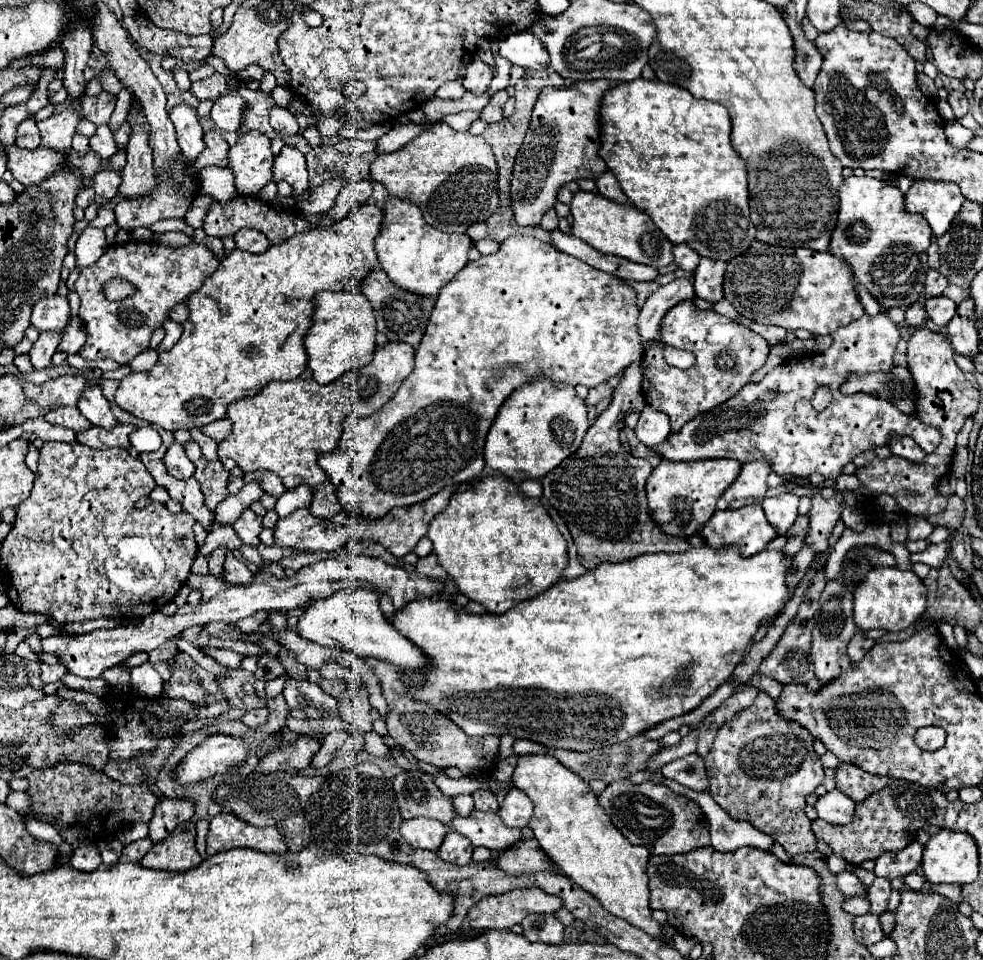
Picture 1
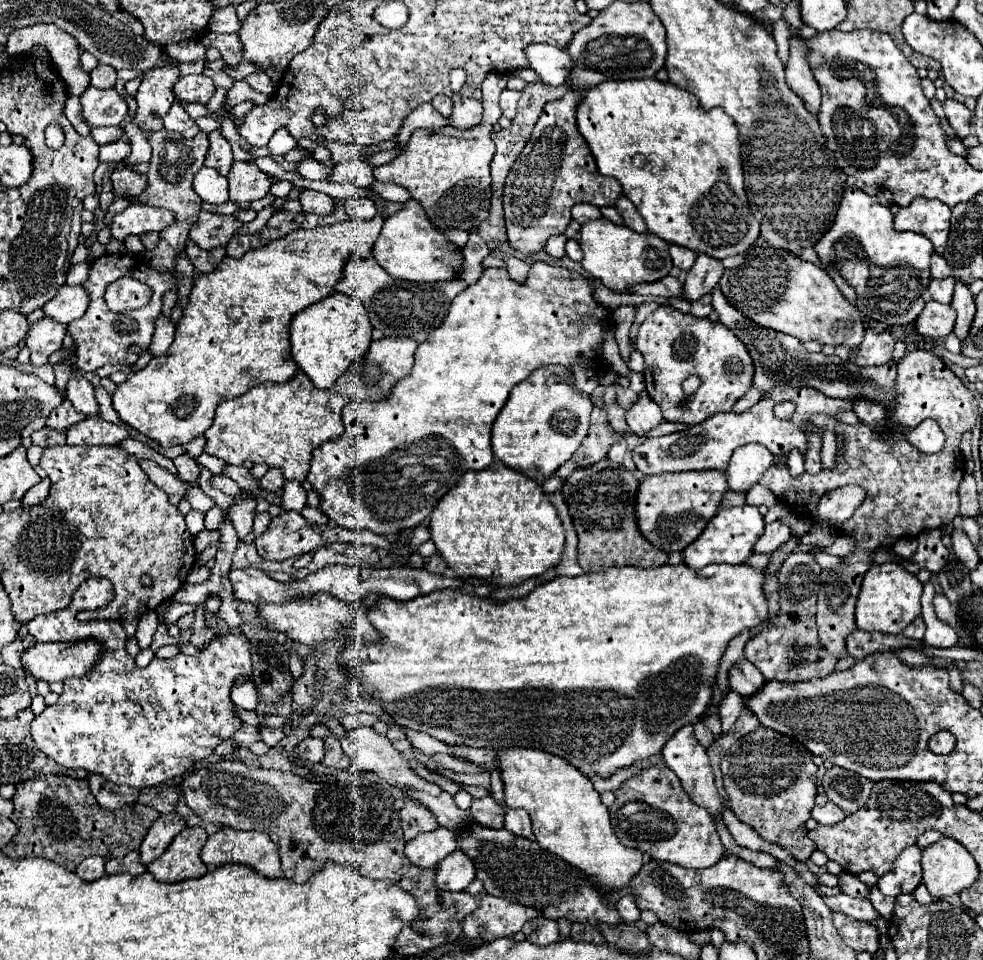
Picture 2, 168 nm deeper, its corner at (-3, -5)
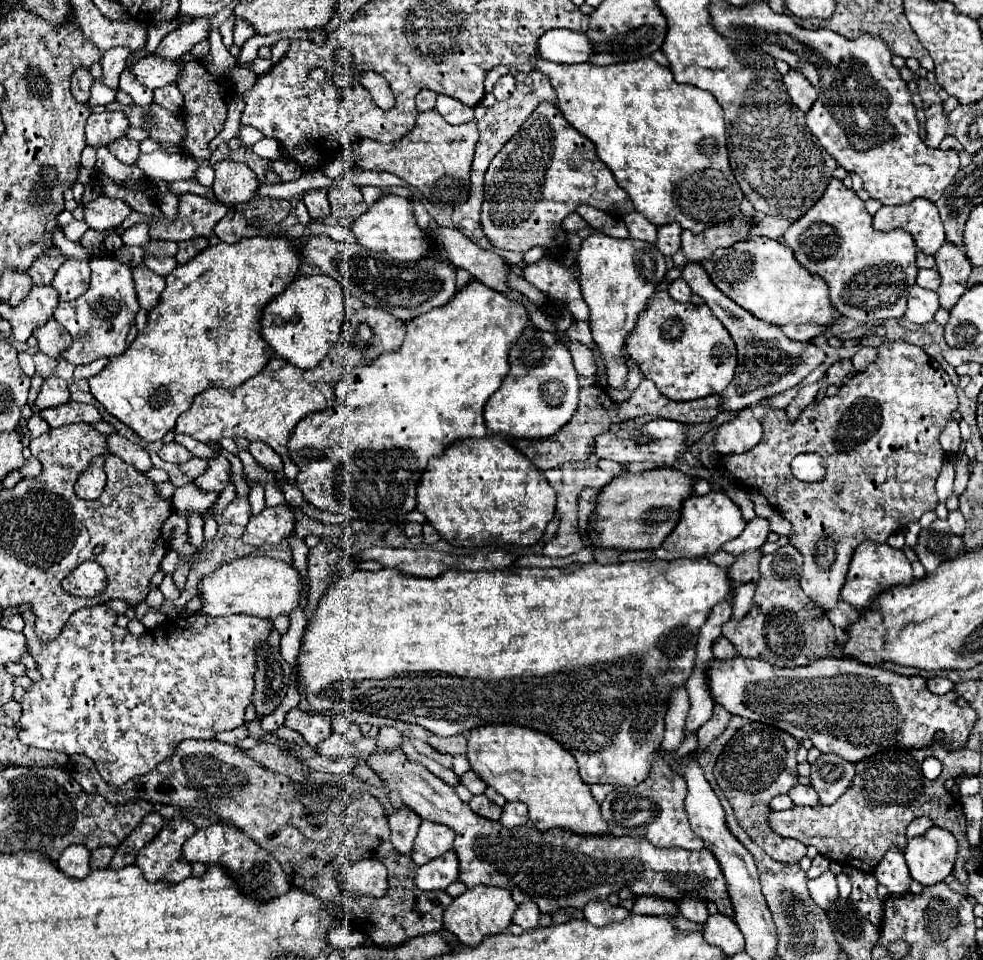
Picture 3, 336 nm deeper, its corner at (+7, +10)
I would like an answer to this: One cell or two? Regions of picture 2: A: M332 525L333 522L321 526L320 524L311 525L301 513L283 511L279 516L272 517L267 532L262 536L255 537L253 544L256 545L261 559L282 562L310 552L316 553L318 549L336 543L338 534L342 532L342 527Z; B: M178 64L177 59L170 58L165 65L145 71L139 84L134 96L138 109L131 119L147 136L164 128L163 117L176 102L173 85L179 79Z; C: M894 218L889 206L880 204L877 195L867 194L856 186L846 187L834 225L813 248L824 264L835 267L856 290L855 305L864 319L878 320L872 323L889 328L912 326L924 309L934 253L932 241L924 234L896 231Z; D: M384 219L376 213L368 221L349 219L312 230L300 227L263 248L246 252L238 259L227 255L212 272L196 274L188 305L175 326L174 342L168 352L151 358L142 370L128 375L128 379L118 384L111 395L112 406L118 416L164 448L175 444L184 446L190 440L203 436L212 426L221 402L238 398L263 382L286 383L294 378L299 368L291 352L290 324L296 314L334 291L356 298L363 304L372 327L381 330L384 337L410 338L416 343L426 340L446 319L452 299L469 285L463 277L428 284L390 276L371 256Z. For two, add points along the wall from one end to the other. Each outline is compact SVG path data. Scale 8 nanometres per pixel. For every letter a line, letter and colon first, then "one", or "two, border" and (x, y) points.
A: one
B: one
C: one
D: two, border (370, 256), (354, 255), (344, 265), (342, 275), (335, 284), (335, 290)

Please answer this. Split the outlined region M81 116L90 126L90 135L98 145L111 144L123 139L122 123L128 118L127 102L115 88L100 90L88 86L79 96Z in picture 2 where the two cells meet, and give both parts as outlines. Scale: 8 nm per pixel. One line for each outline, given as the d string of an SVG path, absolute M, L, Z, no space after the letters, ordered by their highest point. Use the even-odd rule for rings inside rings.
M88 86L79 96L81 116L91 128L118 126L128 118L127 102L123 100L115 88L100 90Z
M121 125L118 126L105 126L105 127L95 127L91 128L90 135L92 139L96 141L98 145L111 144L120 139L123 139L124 129Z

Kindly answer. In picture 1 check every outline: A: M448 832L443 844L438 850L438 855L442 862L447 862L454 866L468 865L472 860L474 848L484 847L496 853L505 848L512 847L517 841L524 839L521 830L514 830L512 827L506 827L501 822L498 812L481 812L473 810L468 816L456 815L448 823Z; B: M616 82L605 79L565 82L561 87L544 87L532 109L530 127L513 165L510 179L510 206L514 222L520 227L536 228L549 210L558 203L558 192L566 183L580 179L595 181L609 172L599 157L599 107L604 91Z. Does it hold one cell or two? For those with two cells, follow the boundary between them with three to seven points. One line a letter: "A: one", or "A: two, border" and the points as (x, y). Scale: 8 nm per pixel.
A: two, border (449, 829), (464, 836), (473, 848)
B: one

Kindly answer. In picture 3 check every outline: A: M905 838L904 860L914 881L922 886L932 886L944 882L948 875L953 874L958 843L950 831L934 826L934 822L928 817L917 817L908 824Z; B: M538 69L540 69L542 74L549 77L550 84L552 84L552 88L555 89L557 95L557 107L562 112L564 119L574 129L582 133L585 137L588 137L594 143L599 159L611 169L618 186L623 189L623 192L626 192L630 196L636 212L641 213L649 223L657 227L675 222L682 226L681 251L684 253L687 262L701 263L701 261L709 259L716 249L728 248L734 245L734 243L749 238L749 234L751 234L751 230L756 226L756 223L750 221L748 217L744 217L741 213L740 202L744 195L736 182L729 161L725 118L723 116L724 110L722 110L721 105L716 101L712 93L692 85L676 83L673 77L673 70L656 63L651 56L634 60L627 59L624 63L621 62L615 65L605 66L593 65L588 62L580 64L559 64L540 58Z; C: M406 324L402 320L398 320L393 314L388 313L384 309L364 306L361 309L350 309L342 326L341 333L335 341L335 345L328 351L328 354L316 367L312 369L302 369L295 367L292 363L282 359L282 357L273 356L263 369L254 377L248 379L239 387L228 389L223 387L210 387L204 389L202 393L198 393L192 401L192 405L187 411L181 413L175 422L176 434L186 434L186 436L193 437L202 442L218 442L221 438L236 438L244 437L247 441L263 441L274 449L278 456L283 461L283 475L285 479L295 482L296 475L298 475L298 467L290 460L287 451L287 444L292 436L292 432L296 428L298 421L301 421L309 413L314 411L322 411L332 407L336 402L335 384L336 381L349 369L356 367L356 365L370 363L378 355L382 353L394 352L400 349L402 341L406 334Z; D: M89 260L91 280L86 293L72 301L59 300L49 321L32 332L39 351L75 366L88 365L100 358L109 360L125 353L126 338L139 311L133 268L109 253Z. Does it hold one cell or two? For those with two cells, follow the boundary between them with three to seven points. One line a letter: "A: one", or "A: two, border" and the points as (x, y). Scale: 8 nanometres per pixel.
A: two, border (933, 826), (922, 834), (906, 840)
B: two, border (740, 213), (738, 212), (732, 218), (721, 223), (712, 224), (702, 232), (683, 230)
C: one
D: two, border (53, 316), (72, 338), (69, 346), (59, 356), (60, 358)

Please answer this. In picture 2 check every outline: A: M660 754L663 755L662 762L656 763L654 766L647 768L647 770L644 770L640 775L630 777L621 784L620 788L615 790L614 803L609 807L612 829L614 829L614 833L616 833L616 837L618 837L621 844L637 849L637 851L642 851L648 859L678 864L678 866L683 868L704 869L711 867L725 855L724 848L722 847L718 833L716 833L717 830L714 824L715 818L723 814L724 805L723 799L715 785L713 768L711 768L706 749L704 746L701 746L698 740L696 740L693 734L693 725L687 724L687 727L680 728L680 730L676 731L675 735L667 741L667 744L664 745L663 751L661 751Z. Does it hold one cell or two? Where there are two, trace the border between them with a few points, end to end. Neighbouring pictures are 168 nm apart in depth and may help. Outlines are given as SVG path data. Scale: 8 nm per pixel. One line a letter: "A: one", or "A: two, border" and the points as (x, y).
A: two, border (664, 760), (664, 763), (675, 774), (687, 795), (714, 818)

